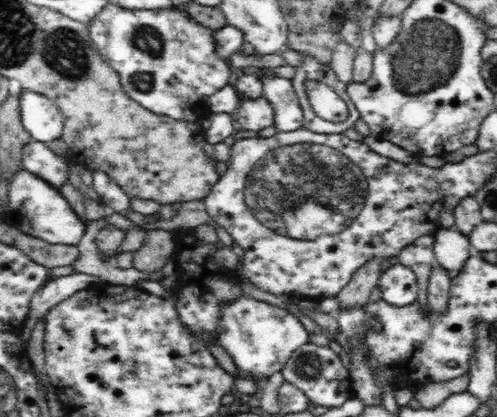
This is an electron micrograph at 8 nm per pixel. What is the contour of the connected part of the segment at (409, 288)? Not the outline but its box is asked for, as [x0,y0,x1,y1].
[378,264,419,308]

